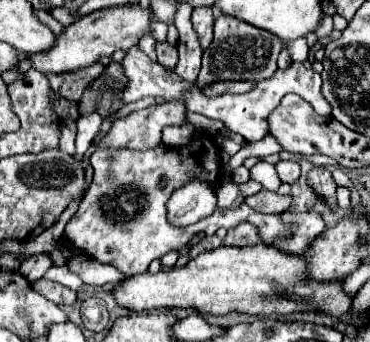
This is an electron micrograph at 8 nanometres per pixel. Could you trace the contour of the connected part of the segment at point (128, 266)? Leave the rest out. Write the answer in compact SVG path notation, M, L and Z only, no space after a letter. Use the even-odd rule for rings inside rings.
M200 134L186 146L174 148L162 142L156 146L156 150L106 150L102 146L92 152L90 164L94 168L94 180L82 196L80 208L66 224L64 240L70 248L102 264L112 264L126 276L146 272L154 258L160 258L170 250L184 248L198 232L212 236L222 226L232 228L240 222L250 222L258 226L264 242L274 242L292 234L292 226L284 226L270 214L250 210L246 202L242 202L238 208L216 208L214 214L192 226L170 226L166 218L166 202L174 190L192 180L206 182L214 188L220 182L220 148L208 134Z

